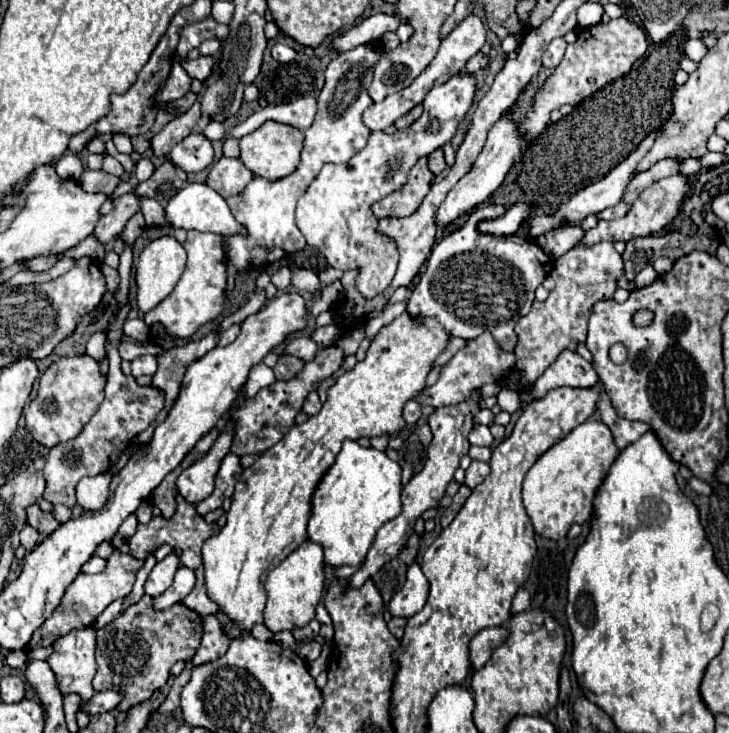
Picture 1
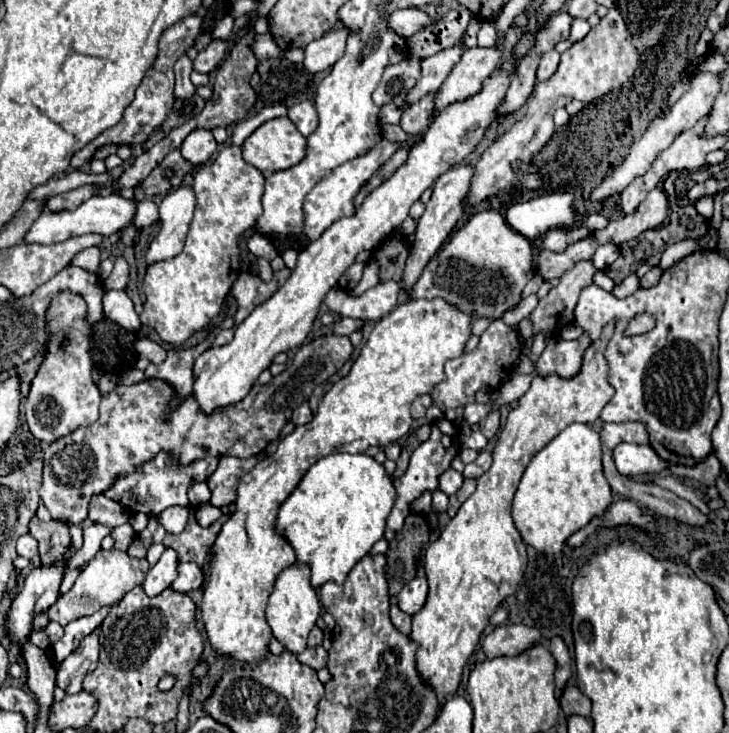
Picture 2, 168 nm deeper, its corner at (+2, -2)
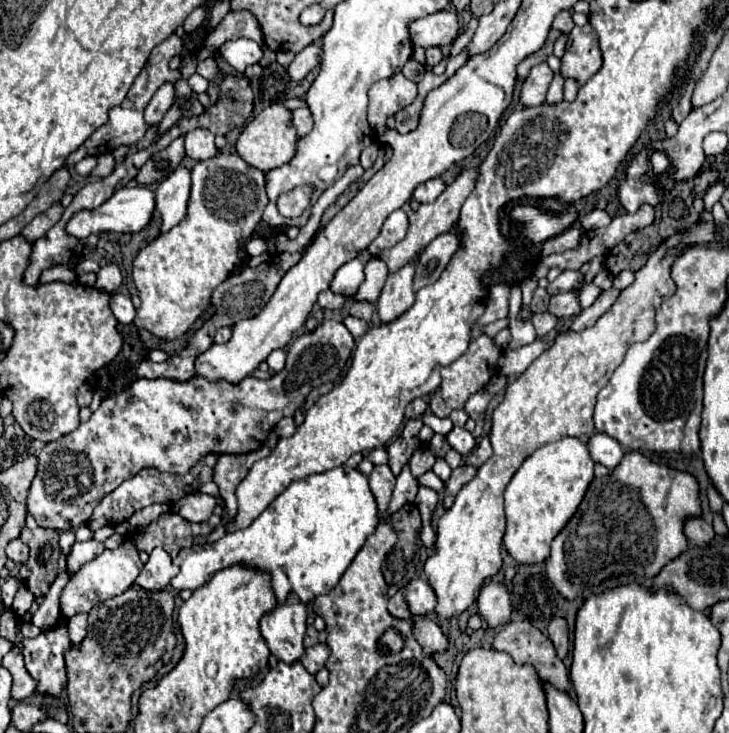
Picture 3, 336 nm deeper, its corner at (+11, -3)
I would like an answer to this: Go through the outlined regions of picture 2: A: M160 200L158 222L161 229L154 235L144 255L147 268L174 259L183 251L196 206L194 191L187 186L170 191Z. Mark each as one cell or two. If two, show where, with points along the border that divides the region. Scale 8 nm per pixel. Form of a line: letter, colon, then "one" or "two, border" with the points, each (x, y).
A: one

